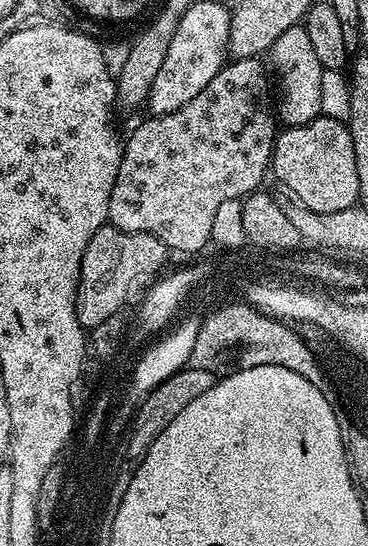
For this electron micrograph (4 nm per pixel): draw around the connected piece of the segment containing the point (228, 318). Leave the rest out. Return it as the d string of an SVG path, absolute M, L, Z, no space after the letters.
M244 302L224 303L214 310L208 311L202 317L200 332L197 334L197 340L193 345L189 364L193 368L209 370L209 374L213 374L216 378L231 376L241 370L253 370L253 366L285 366L285 370L302 372L303 377L309 383L317 386L317 390L325 393L328 389L325 375L321 374L321 370L317 370L318 360L312 354L311 347L288 324L269 318L265 314L258 312L257 309L252 308L250 304Z

